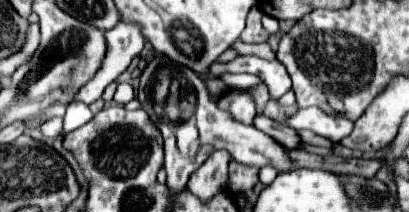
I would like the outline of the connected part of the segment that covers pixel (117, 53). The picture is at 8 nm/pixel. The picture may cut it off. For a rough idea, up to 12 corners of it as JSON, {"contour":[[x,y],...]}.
{"contour":[[117,22],[105,32],[101,70],[79,92],[91,104],[143,50],[139,24]]}

